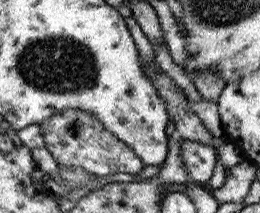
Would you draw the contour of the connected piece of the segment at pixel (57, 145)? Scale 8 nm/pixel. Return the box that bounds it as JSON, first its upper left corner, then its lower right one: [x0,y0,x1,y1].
[38,108,144,177]

